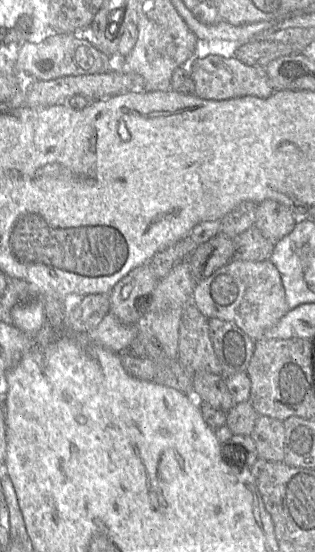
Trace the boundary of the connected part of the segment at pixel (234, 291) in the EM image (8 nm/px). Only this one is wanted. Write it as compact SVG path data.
M233 259L209 277L197 282L192 302L208 319L219 318L232 322L254 341L263 338L264 331L275 325L290 310L280 273L270 259Z

